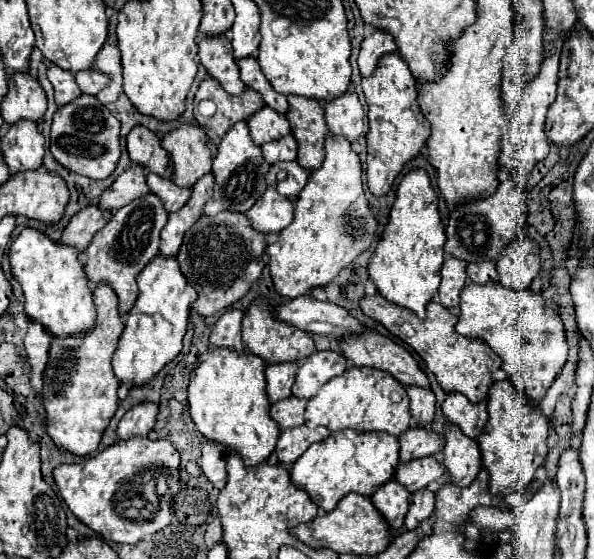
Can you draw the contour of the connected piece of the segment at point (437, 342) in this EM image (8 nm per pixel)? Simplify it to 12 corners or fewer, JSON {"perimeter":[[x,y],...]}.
{"perimeter":[[364,297],[360,309],[408,343],[446,393],[488,397],[500,357],[460,337],[440,303],[428,317]]}

